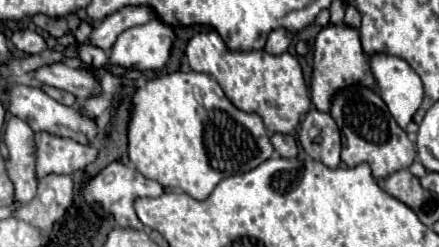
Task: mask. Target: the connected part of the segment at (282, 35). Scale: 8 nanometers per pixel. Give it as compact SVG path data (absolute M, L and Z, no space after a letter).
M276 29L276 31L272 31L272 33L268 35L268 41L266 41L266 47L264 47L264 49L266 49L268 53L272 53L272 55L280 55L280 53L284 53L284 51L288 49L290 41L292 41L290 31L286 31L286 29Z

